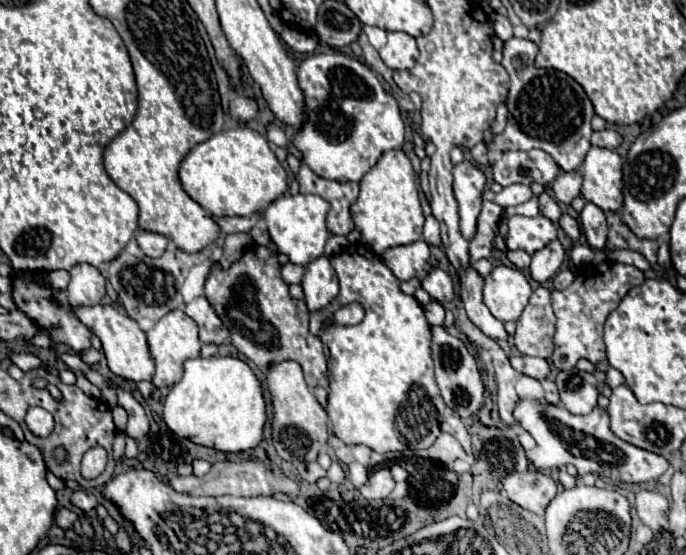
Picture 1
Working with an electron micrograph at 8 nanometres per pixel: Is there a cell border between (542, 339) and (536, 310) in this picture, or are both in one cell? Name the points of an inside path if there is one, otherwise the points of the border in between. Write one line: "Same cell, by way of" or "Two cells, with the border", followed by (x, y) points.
Same cell, by way of (529, 322)

